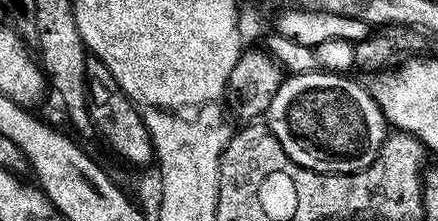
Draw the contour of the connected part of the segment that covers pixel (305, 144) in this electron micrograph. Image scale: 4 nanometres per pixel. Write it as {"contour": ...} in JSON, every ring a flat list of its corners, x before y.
{"contour":[[313,72,285,77,274,92,266,125,286,156,319,174,353,174,367,170,386,137,384,113,363,85,343,73]]}

